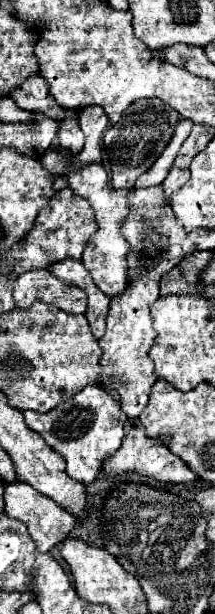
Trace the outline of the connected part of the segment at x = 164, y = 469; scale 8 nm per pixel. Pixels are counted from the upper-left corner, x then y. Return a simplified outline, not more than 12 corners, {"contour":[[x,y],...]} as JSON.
{"contour":[[137,418],[123,444],[105,458],[107,478],[137,472],[159,484],[197,476],[167,446],[151,440]]}

